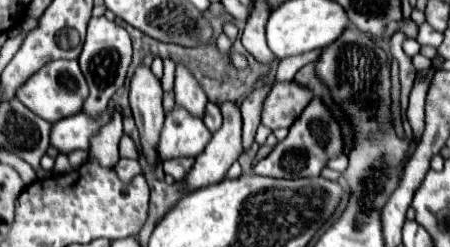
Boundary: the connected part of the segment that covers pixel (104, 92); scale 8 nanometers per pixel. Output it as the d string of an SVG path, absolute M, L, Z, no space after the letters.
M105 16L91 18L89 28L87 28L85 46L79 56L81 72L89 84L89 96L83 104L83 110L87 114L95 116L107 106L107 102L111 100L115 90L119 86L123 86L129 64L131 64L131 38L129 38L127 30L123 26L117 26L115 22L109 22Z

